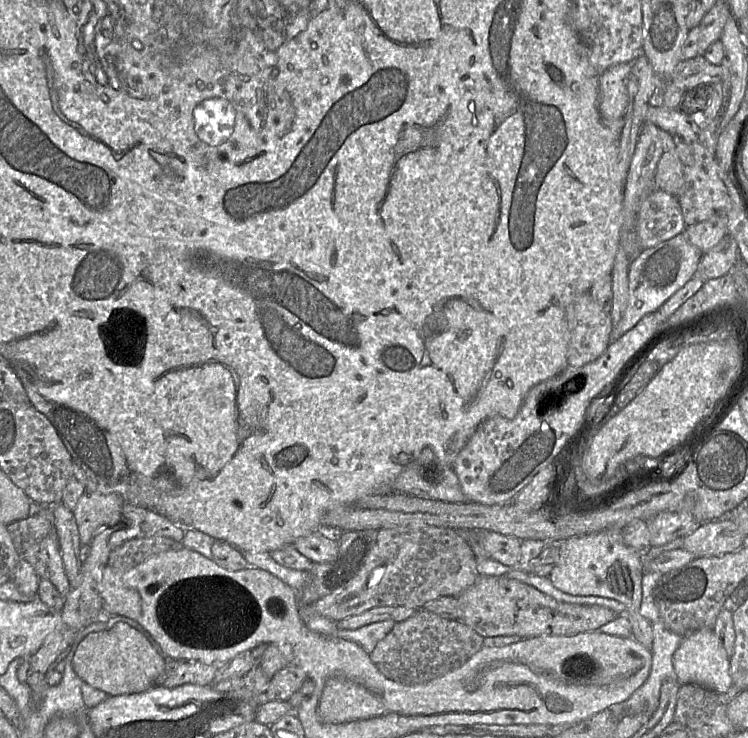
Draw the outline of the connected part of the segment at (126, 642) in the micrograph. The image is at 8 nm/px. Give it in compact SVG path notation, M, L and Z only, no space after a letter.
M116 623L109 630L92 632L77 645L72 659L76 674L86 683L109 696L144 692L154 686L166 668L161 656L148 639L126 623Z

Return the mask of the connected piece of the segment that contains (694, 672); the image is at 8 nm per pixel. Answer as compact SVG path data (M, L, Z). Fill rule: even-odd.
M699 629L683 637L673 655L673 668L681 684L696 684L718 694L724 694L732 685L729 657L713 629Z

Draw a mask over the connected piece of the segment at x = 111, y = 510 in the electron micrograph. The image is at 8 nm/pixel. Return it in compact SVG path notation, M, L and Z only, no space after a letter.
M87 492L80 497L74 508L74 516L82 547L87 549L92 538L106 528L118 526L122 519L124 498L118 493Z

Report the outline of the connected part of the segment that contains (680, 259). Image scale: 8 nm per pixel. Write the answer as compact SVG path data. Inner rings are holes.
M685 231L654 247L643 249L630 263L627 306L618 324L613 326L609 342L619 339L645 315L657 311L676 291L693 278L702 254L689 241Z

